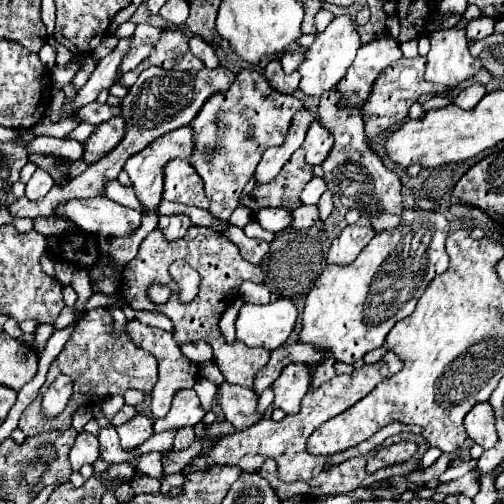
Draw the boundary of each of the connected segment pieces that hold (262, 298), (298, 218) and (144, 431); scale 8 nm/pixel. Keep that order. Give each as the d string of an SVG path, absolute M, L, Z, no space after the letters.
M246 281L240 287L240 295L242 295L244 301L256 303L256 305L264 305L264 303L270 301L270 291L266 289L266 285L258 285L258 283L252 283L252 281Z
M300 205L298 209L292 211L292 217L294 217L294 223L292 223L294 229L302 229L302 227L308 227L308 225L314 225L318 221L318 207Z
M136 413L130 421L116 427L116 431L120 437L120 445L124 449L132 449L142 445L152 435L152 419L146 417L146 413Z

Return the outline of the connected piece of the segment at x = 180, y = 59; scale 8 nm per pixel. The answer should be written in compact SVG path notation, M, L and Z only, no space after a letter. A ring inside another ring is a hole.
M164 29L160 35L160 41L152 49L152 53L132 71L124 73L120 79L120 85L132 87L138 79L138 75L152 67L158 65L162 69L174 69L174 71L192 71L192 69L204 69L204 63L190 53L188 49L188 33L184 29Z

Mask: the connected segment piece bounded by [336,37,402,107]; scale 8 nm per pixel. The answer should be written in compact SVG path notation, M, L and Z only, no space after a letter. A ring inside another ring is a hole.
M382 37L362 45L346 77L336 85L336 89L342 93L342 105L360 107L372 89L372 81L384 67L400 57L400 45L392 37Z

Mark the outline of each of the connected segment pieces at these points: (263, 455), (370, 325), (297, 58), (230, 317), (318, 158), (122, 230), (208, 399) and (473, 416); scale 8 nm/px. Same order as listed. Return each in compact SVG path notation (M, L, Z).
M388 351L380 361L372 363L372 365L364 365L360 369L354 369L352 375L336 375L332 381L328 383L322 383L320 387L316 389L310 389L306 393L306 397L302 399L302 409L300 413L296 415L286 415L282 421L272 421L272 419L262 419L258 421L256 425L244 429L244 431L238 431L234 435L226 435L224 439L220 439L212 451L208 451L206 457L196 457L192 459L192 467L196 469L202 469L204 465L214 465L214 463L222 463L222 465L238 465L242 467L242 471L246 473L258 473L262 463L272 457L277 463L277 471L280 479L284 481L308 481L312 477L316 477L326 463L340 463L340 461L346 461L350 457L356 457L356 455L366 455L370 453L374 447L378 447L384 439L392 437L392 435L398 435L402 431L410 431L410 433L416 433L420 435L422 433L422 427L416 427L416 425L402 425L402 423L390 423L388 427L384 427L382 431L378 431L372 439L356 445L356 447L350 447L348 451L342 451L342 453L334 453L334 455L310 455L306 451L306 443L308 443L308 437L322 425L326 423L328 419L344 413L346 409L350 409L354 403L358 403L362 397L366 397L366 393L370 393L378 383L382 383L384 379L392 377L394 373L398 373L400 369L404 367L404 363L392 353Z
M406 207L400 225L376 233L348 265L328 265L306 297L300 341L328 349L336 359L354 363L364 353L382 347L390 329L408 317L428 283L448 269L444 241L450 223L436 211Z
M294 51L294 53L286 53L282 59L280 59L280 63L282 63L282 67L284 67L284 71L286 73L292 73L292 71L296 71L298 69L298 65L304 61L304 55L302 53L298 53L298 51Z
M236 299L236 301L228 307L228 311L222 315L222 319L220 319L220 331L222 331L222 335L226 337L228 343L232 343L232 341L236 339L236 335L234 335L234 321L236 321L238 311L240 311L242 305L244 305L244 301L242 301L242 299Z
M314 121L306 133L302 147L306 149L306 161L310 165L320 165L330 155L334 141L332 135L318 121Z
M108 197L70 199L68 203L60 203L54 215L102 237L124 237L140 225L140 211L114 203Z
M198 379L196 385L194 385L194 391L198 393L200 401L204 401L204 409L210 411L210 405L212 405L212 399L216 395L216 385L208 379Z
M488 403L474 405L468 417L464 419L464 427L468 437L482 445L484 449L494 447L496 443L496 427L494 427L494 417L492 417L492 407Z

